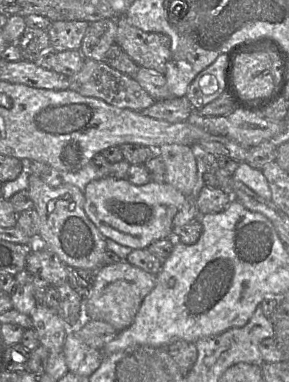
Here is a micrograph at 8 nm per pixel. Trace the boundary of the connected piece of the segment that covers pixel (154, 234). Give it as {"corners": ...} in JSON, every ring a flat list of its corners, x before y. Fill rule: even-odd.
{"corners":[[102,177,96,180,93,180,89,182,84,191,85,196,85,204,84,204,84,210,88,218,94,223,94,225,99,229,99,231,107,238,112,239,113,241,130,247,132,249,147,249,147,247,161,239,173,239,173,218,176,215,176,213,182,208,186,201,186,195,178,191,176,188,171,186,170,184,166,182,157,183,153,181,149,181,147,184,144,185,134,185,130,183,127,179,114,179,111,177]]}

